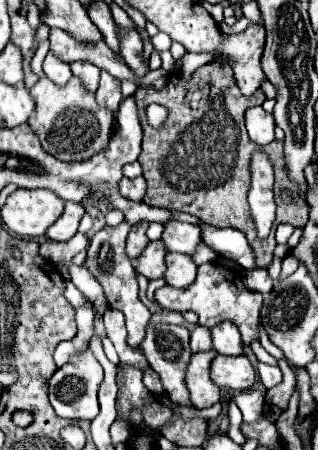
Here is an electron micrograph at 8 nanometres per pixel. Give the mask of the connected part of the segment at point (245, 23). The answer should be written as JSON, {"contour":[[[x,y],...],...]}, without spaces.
{"contour":[[[242,17],[239,19],[233,26],[228,26],[224,22],[220,24],[220,30],[226,34],[238,34],[243,32],[250,25],[249,20],[247,18]]]}

